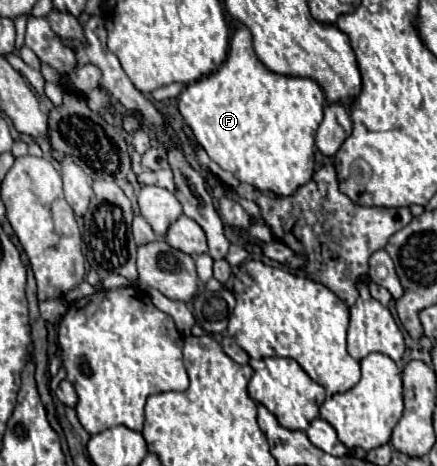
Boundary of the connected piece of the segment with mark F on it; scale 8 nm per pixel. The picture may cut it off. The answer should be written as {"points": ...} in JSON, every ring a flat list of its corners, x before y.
{"points":[[237,29,231,39,227,61,210,75,187,85,179,97,179,113,191,127,195,139,207,155,225,171,231,171,241,183,253,185,259,191,291,195,313,177,313,147,315,131,323,119,325,95,321,87,305,77,283,77,269,71,257,57,251,45,251,31]]}

